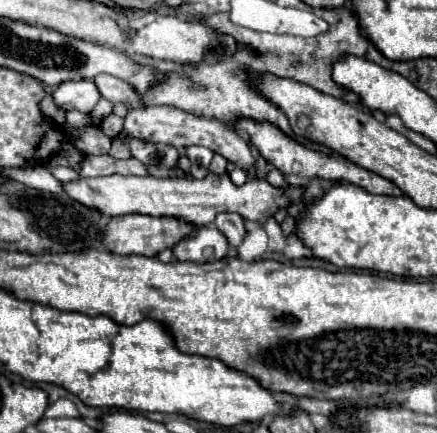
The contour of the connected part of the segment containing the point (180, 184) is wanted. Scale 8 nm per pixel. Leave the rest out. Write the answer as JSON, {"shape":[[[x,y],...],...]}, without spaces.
{"shape":[[[208,173],[204,179],[172,179],[172,177],[168,177],[168,179],[160,179],[160,177],[136,177],[136,175],[82,177],[82,179],[76,179],[76,181],[70,181],[70,183],[62,183],[62,187],[64,187],[64,193],[66,193],[72,201],[78,201],[78,203],[82,203],[82,205],[86,205],[86,207],[90,207],[90,209],[94,209],[94,211],[98,211],[98,213],[106,215],[106,217],[116,217],[116,215],[130,215],[130,213],[138,213],[138,215],[152,215],[152,217],[174,217],[174,219],[188,221],[188,223],[194,223],[194,225],[208,225],[208,223],[212,223],[212,221],[214,221],[214,217],[216,217],[218,213],[222,213],[222,211],[234,211],[234,213],[240,213],[244,219],[250,219],[250,221],[254,221],[254,223],[260,223],[260,219],[268,219],[268,217],[272,217],[272,215],[274,215],[280,207],[286,207],[288,203],[300,203],[300,201],[302,201],[302,199],[300,199],[300,187],[286,187],[286,189],[282,191],[282,189],[272,187],[268,181],[260,183],[258,179],[250,179],[250,181],[246,181],[242,187],[236,187],[236,185],[230,181],[230,177],[228,177],[228,175],[214,175],[214,173]]]}

